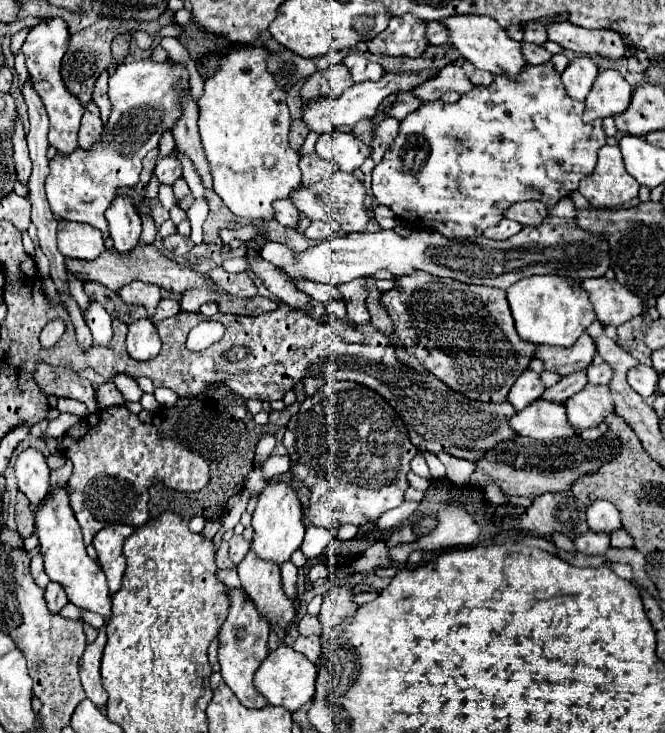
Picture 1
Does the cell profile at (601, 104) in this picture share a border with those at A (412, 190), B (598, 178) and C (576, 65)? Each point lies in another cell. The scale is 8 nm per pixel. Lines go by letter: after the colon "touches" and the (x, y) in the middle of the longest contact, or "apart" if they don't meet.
A: touches (582, 116)
B: apart
C: touches (591, 86)

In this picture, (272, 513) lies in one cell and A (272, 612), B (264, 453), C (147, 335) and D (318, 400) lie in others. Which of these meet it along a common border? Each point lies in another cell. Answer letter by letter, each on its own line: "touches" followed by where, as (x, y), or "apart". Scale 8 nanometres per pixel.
A: touches (265, 559)
B: apart
C: apart
D: touches (302, 520)

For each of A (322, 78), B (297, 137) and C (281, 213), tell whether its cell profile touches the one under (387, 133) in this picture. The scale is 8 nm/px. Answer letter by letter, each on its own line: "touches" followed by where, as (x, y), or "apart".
A: apart
B: apart
C: apart

